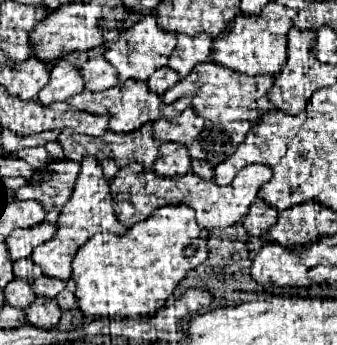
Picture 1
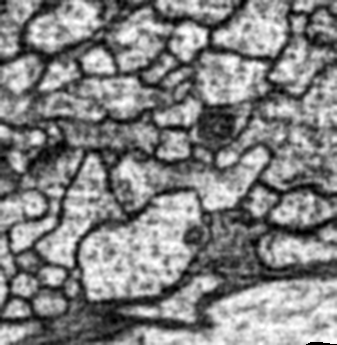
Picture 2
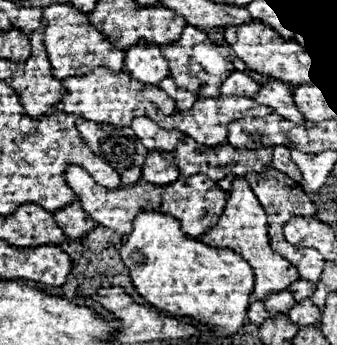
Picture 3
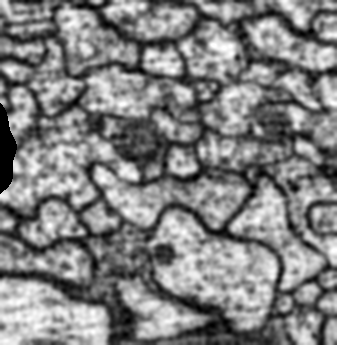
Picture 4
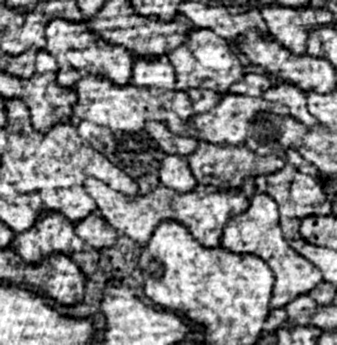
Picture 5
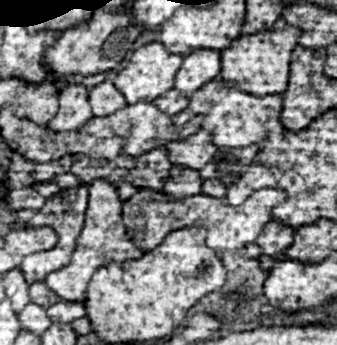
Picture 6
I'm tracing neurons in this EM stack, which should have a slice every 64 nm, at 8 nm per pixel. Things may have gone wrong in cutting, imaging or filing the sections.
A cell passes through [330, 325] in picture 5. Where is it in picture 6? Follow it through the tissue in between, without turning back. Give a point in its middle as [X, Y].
[33, 319]

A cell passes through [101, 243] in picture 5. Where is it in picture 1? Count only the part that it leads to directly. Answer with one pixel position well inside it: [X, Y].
[261, 216]

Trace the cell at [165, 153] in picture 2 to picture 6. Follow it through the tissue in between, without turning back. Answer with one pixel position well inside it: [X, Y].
[183, 183]

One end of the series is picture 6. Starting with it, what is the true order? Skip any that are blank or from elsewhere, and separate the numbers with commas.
6, 1, 2, 3, 4, 5

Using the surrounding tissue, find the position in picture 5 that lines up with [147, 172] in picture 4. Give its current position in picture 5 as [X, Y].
[138, 181]

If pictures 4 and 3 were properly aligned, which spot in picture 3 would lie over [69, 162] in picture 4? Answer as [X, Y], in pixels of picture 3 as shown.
[50, 166]

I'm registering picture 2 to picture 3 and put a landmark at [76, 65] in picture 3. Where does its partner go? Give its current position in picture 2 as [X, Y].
[257, 48]

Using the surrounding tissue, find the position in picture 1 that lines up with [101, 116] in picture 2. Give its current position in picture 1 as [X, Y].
[98, 132]

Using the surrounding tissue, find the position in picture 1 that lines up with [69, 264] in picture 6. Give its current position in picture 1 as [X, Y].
[58, 235]

